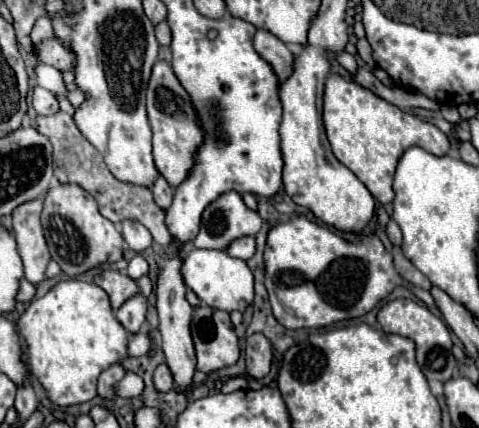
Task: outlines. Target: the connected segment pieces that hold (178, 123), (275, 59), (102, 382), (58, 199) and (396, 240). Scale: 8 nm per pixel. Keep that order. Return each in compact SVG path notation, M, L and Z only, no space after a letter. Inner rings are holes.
M156 61L152 69L152 77L146 91L146 109L154 133L154 163L158 165L160 175L176 189L192 173L198 147L204 143L204 131L200 127L198 113L192 105L188 91L182 87L182 83L178 81L178 77L166 61Z
M258 29L254 35L254 49L262 59L268 59L280 83L284 83L294 71L294 55L290 49L266 29Z
M112 363L108 369L104 369L98 377L98 395L100 397L114 397L114 385L126 375L124 367L120 363Z
M56 185L48 189L42 211L42 225L48 241L48 249L54 261L58 261L66 277L76 277L102 263L116 263L122 259L124 239L116 225L100 215L96 199L80 185Z
M388 221L388 225L386 225L386 235L388 235L388 239L392 241L392 245L396 245L396 247L400 247L402 245L402 231L400 231L400 227L398 227L398 223L396 221Z

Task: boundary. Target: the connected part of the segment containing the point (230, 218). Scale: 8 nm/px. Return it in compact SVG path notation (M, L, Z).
M228 191L204 209L202 227L192 245L196 249L226 251L234 239L256 235L260 227L260 215L248 209L236 191Z

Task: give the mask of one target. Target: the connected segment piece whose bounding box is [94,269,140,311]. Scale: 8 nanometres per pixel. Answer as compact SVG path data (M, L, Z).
M110 269L102 271L100 275L96 275L94 277L94 283L100 285L108 293L114 311L118 311L124 301L128 301L130 297L134 297L134 295L140 293L140 289L138 289L138 285L136 285L134 279L130 279L124 273L110 271Z

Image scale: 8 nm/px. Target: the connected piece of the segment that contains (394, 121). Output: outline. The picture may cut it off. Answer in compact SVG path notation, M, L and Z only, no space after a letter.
M330 75L326 79L324 127L334 157L346 165L382 205L394 201L392 181L396 165L410 147L422 147L428 153L440 157L448 155L450 149L448 137L436 125L386 103L372 91L340 75Z

